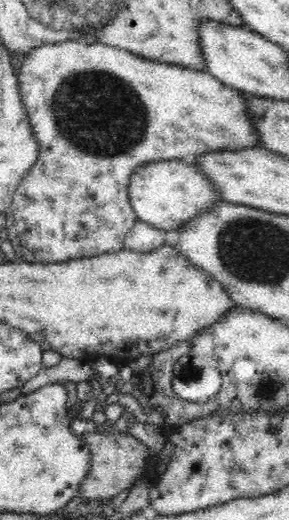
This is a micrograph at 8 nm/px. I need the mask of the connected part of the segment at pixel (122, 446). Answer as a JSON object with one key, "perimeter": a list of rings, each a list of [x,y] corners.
{"perimeter":[[[117,428],[113,434],[85,433],[81,434],[85,447],[91,453],[91,466],[88,478],[81,484],[79,496],[88,500],[109,500],[123,490],[130,490],[135,482],[145,475],[147,468],[148,450],[137,438],[129,433],[124,433],[122,428]]]}

